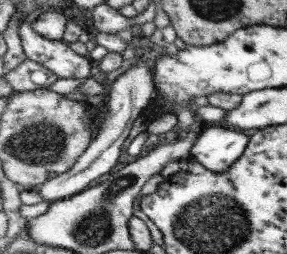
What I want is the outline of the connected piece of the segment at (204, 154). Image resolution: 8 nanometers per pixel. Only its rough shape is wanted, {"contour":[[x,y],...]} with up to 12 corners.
{"contour":[[215,123],[194,137],[190,156],[217,173],[242,156],[242,131]]}

